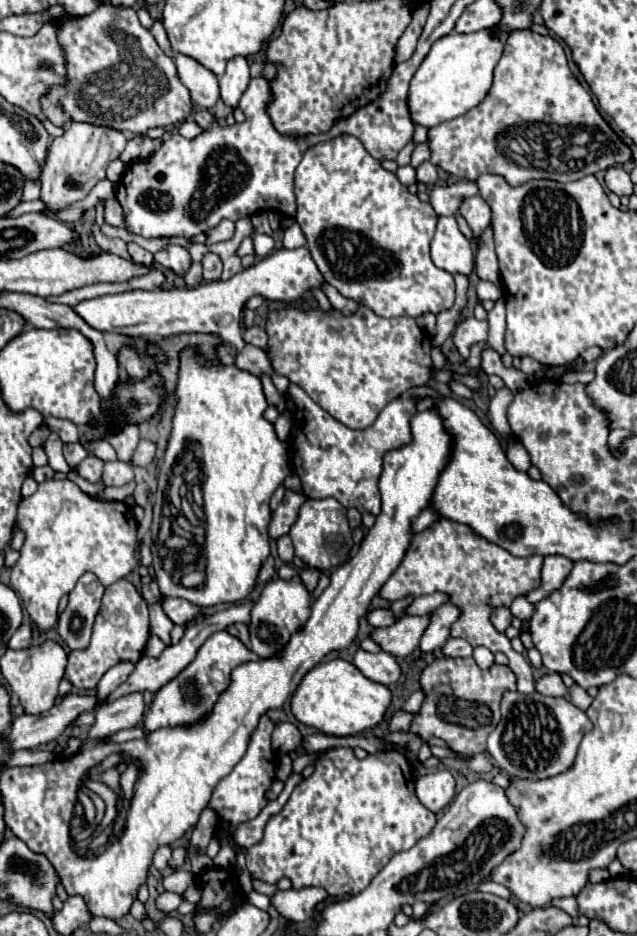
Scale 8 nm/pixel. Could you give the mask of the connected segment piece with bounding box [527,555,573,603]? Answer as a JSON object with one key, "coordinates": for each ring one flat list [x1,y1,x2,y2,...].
{"coordinates":[[549,555,543,561,543,569,541,569,541,585,539,589,533,589,527,599,531,603,539,603,541,599,549,597,555,589,559,589,565,581,565,577,571,573,573,569,573,561,565,559,561,555]]}

